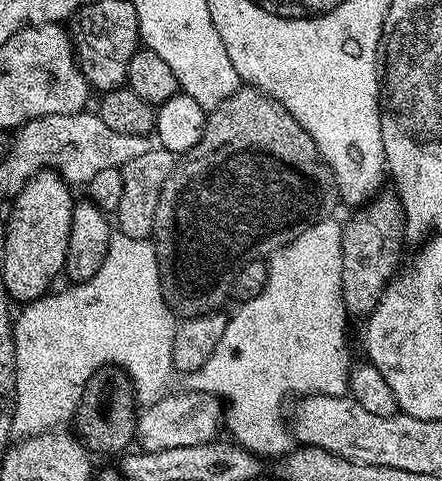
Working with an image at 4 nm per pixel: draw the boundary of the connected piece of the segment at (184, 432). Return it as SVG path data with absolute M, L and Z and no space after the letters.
M186 389L180 395L168 393L156 403L146 404L138 412L135 424L135 439L145 451L177 449L181 445L210 443L221 431L225 419L225 407L218 395L209 391Z

